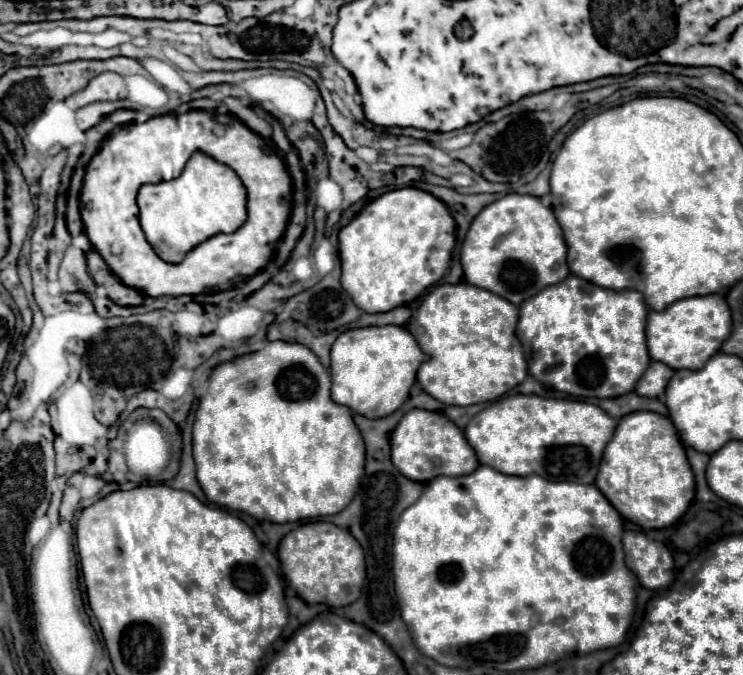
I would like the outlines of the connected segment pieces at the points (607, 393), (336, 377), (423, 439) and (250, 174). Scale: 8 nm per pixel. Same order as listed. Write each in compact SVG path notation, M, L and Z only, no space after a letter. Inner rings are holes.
M568 276L564 282L546 286L534 298L520 304L516 336L528 360L528 372L548 388L566 392L578 398L616 398L634 390L640 374L650 364L646 350L646 304L636 290L608 290L578 276Z
M368 326L342 332L330 352L332 400L366 418L392 414L408 398L416 370L426 360L412 334L402 326Z
M430 410L406 412L392 432L390 446L392 464L400 470L400 474L416 482L428 482L436 476L464 476L476 470L478 466L476 454L472 446L468 446L464 432L440 412Z
M190 110L186 114L164 114L164 116L154 116L146 120L144 124L128 124L112 132L102 148L92 156L90 164L86 168L84 176L84 186L80 194L80 216L84 222L86 236L90 238L92 246L96 252L104 258L108 268L126 284L136 290L140 290L146 296L160 298L160 296L198 296L206 292L222 292L230 290L238 282L254 276L256 272L264 270L266 264L270 262L276 242L282 238L286 230L286 222L290 216L290 202L292 202L292 184L290 184L290 174L284 166L284 160L278 156L278 152L266 152L266 142L262 136L252 132L248 126L240 124L232 116L220 116L220 114L210 114L206 110ZM218 124L224 126L224 132L218 134L216 128ZM202 150L208 156L216 158L218 162L230 166L240 180L244 182L248 190L248 220L244 226L240 226L234 234L216 234L202 244L194 246L186 258L180 264L168 264L156 256L152 246L146 242L144 232L138 224L138 206L136 206L136 194L138 188L146 182L162 182L162 180L172 180L178 178L184 172L184 166L188 158L196 152Z

